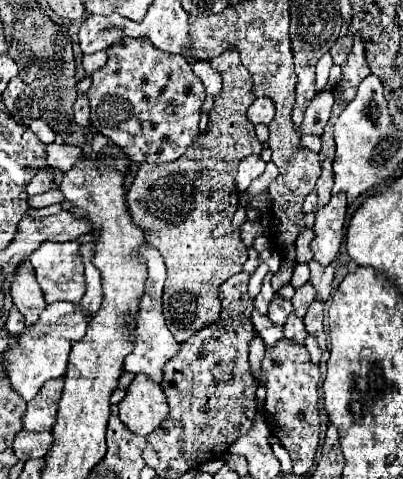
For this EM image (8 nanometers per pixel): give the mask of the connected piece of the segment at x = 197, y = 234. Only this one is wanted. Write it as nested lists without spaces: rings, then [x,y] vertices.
[[[230,47],[228,51],[212,59],[210,65],[222,75],[224,87],[222,93],[214,99],[212,111],[208,113],[206,133],[196,137],[196,141],[188,147],[188,151],[172,163],[164,163],[164,165],[142,163],[126,195],[128,213],[134,225],[138,225],[144,231],[146,241],[152,247],[156,247],[166,261],[168,277],[164,285],[164,319],[170,333],[180,343],[192,337],[202,327],[216,323],[216,319],[220,317],[218,287],[232,275],[240,273],[242,265],[248,261],[246,245],[240,241],[240,233],[234,231],[230,225],[232,215],[238,209],[238,191],[234,187],[234,175],[244,155],[262,151],[262,145],[254,133],[254,125],[246,117],[246,111],[256,97],[252,95],[252,77],[248,69],[242,65],[238,51]]]

